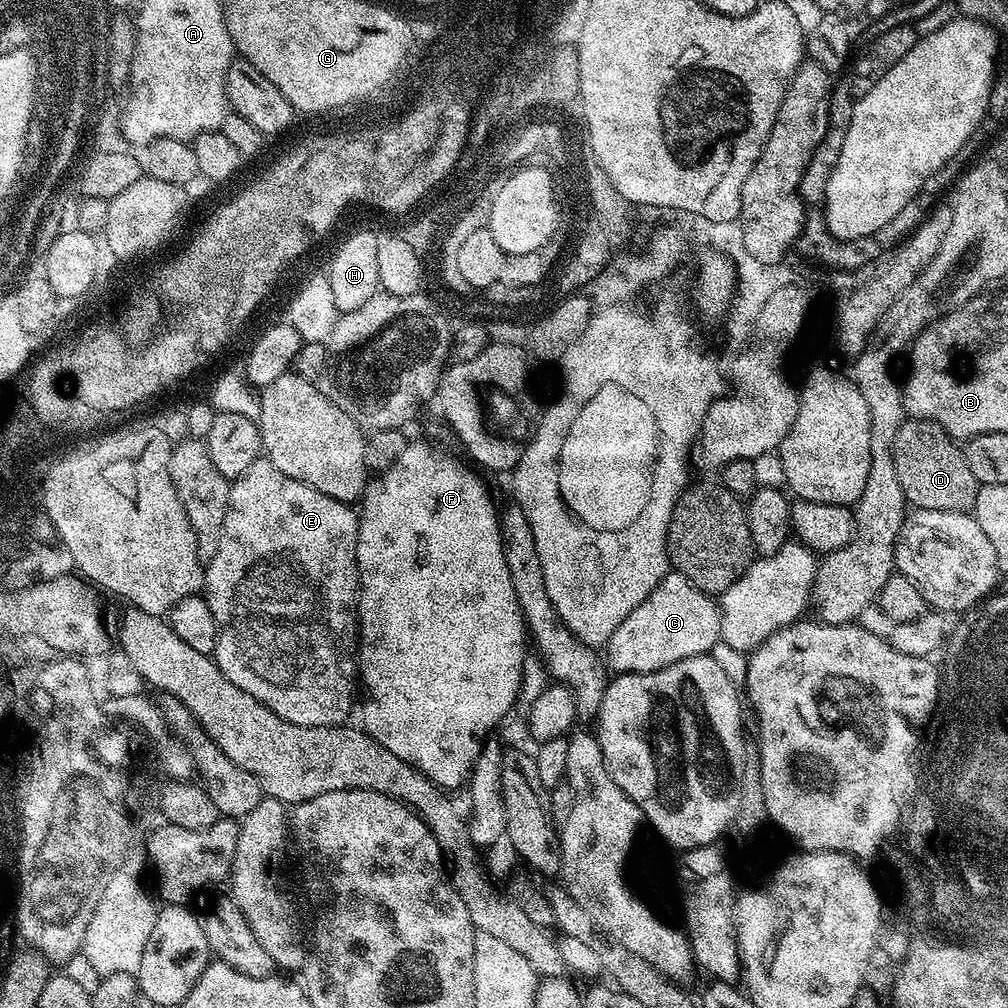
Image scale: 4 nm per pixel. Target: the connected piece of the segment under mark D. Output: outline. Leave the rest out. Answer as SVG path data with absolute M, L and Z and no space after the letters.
M905 419L898 430L898 438L894 438L894 466L898 469L898 482L902 482L902 494L905 501L913 509L946 510L947 512L968 512L975 509L977 483L974 474L970 474L970 466L966 466L964 449L952 435L933 420Z

